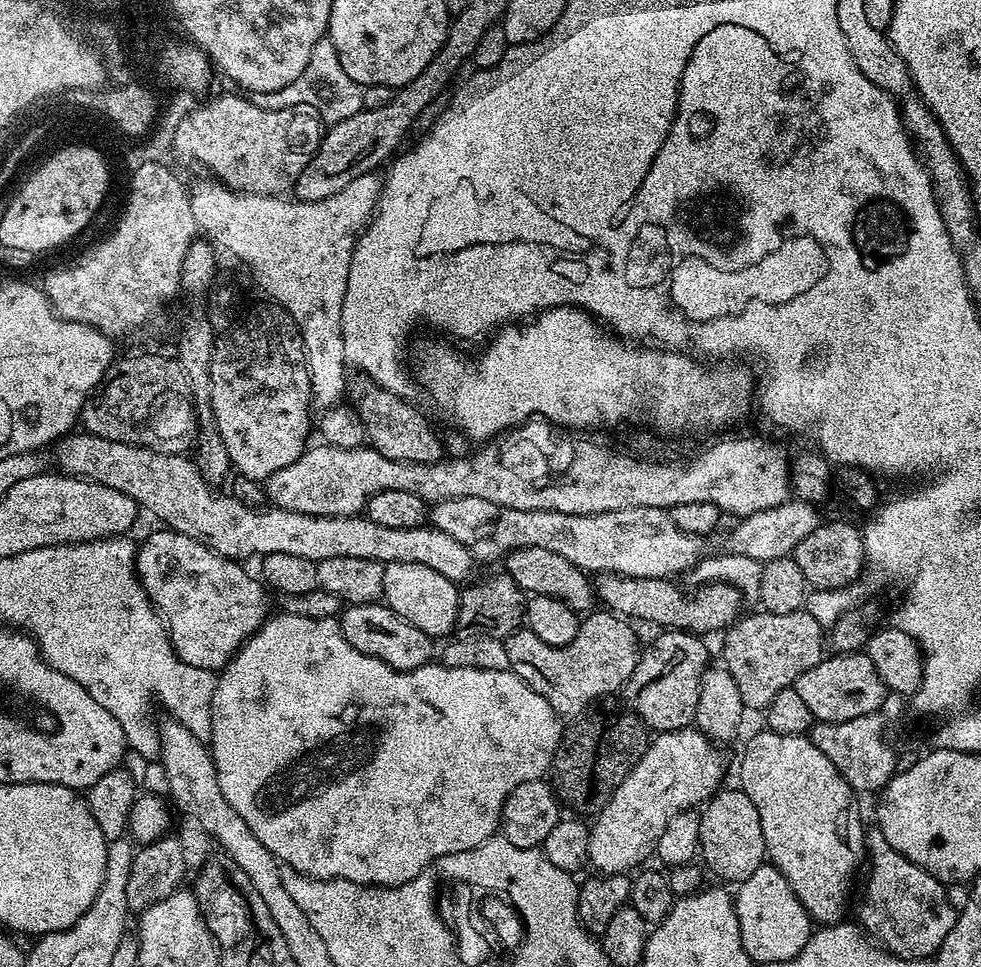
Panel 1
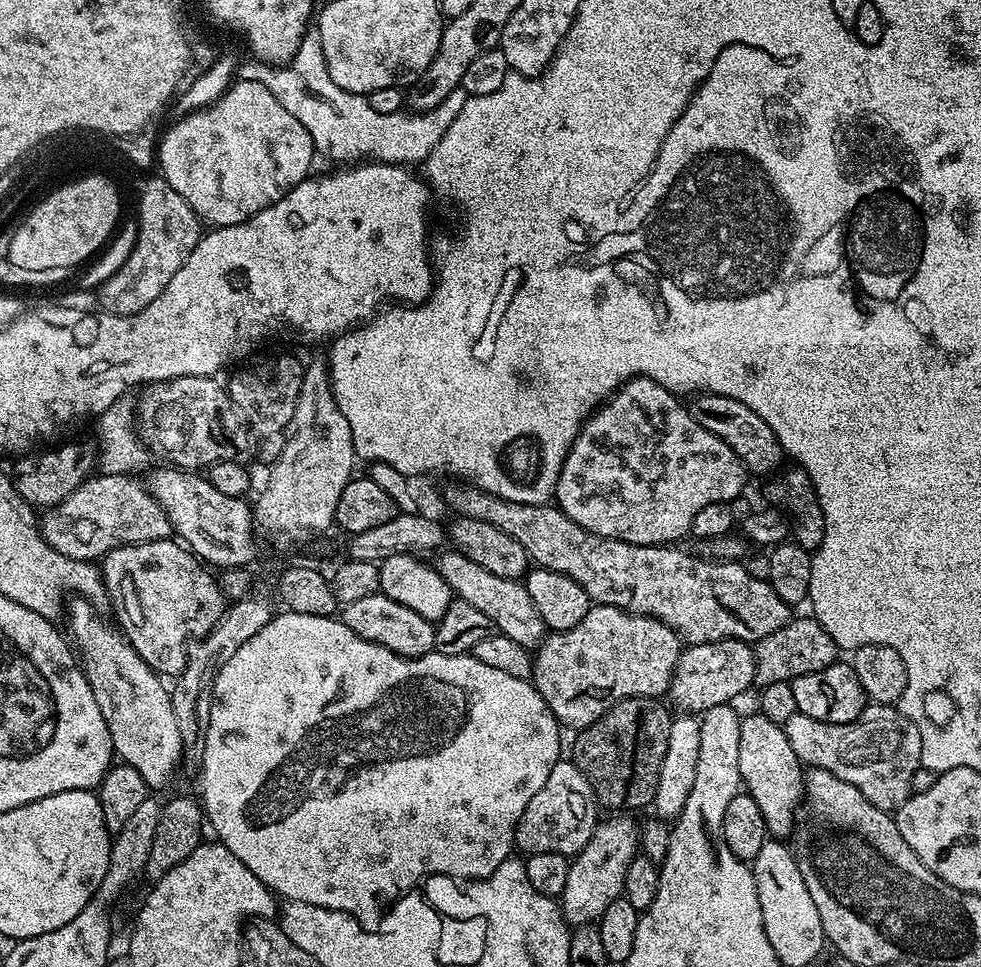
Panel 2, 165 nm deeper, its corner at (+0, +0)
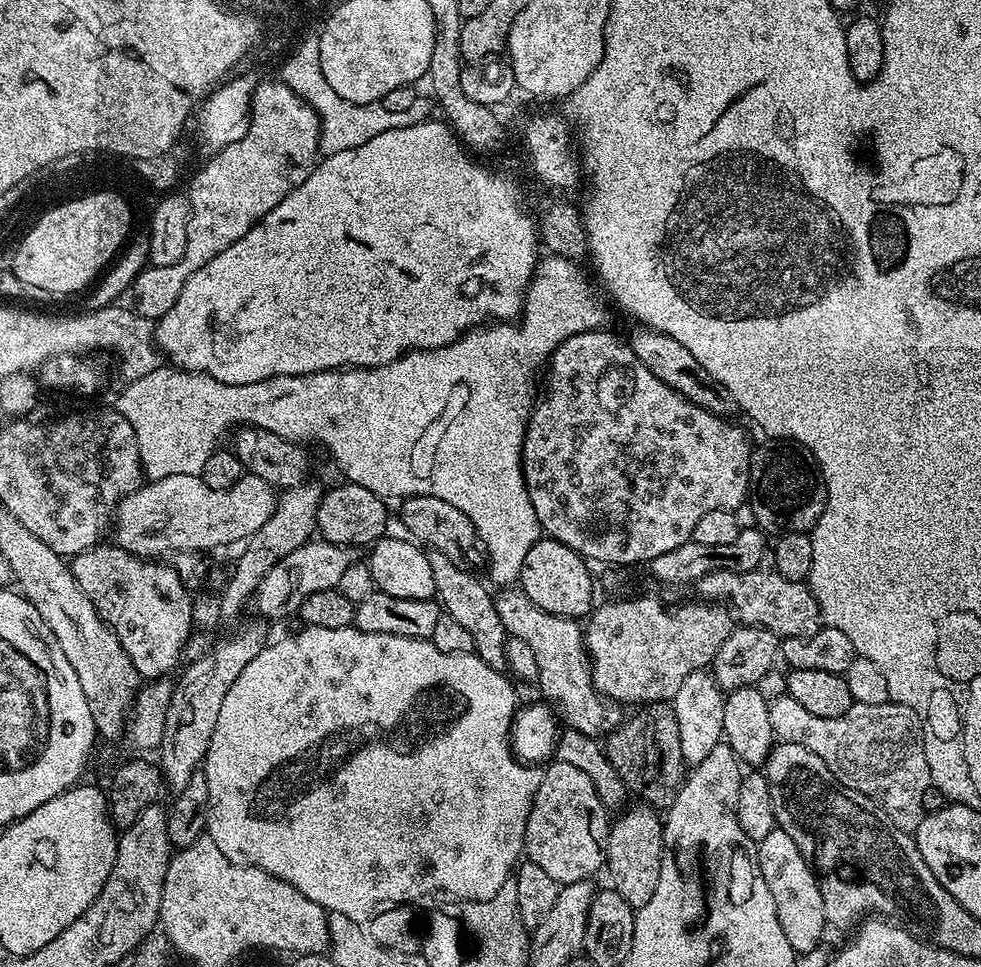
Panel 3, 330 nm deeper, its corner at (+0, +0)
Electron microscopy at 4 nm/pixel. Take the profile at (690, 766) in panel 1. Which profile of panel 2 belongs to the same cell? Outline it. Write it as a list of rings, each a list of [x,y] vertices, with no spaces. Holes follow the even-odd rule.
[[[616,814],[613,820],[597,823],[590,842],[569,863],[566,874],[566,886],[560,891],[558,903],[569,925],[593,923],[610,906],[610,902],[624,895],[626,870],[638,854],[640,833],[637,825],[627,820],[627,815]]]

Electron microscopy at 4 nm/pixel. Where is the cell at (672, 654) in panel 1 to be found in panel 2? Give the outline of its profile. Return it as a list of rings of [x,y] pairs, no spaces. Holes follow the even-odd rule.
[[[719,640],[709,644],[688,644],[683,649],[676,663],[676,669],[672,675],[672,687],[670,697],[680,707],[684,714],[703,714],[709,712],[714,706],[732,704],[747,690],[753,687],[756,679],[756,653],[753,645],[746,640]]]

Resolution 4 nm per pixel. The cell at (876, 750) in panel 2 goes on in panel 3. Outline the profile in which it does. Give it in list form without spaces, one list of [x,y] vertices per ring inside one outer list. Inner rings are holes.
[[[784,695],[769,703],[770,726],[777,741],[806,746],[810,754],[818,754],[822,762],[850,790],[866,794],[898,826],[898,830],[915,833],[926,815],[924,799],[930,792],[930,777],[924,730],[914,710],[895,702],[866,706],[853,702],[850,710],[838,718],[818,718],[810,714],[794,698]]]

